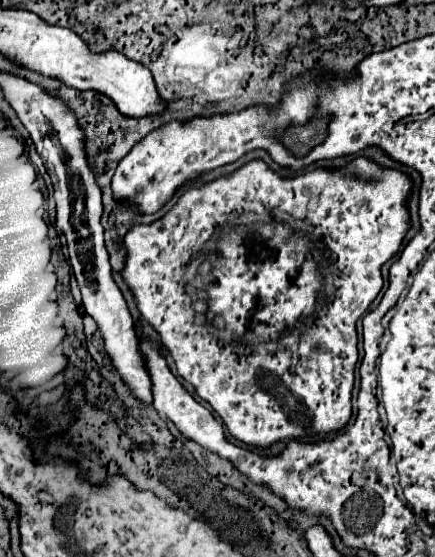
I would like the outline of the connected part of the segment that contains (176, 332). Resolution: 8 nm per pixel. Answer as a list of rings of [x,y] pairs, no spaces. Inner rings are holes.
[[[357,157],[357,159],[353,159],[351,163],[347,163],[347,165],[343,165],[343,167],[339,167],[339,169],[331,169],[331,167],[317,167],[317,169],[313,169],[313,171],[305,171],[305,173],[299,173],[299,175],[293,175],[293,177],[281,177],[281,175],[277,175],[263,159],[253,159],[253,161],[249,161],[249,163],[245,163],[243,167],[239,167],[235,173],[231,173],[231,175],[227,175],[227,177],[221,177],[221,179],[215,179],[213,183],[201,183],[201,185],[197,185],[197,187],[189,187],[189,189],[185,189],[185,193],[179,197],[179,201],[171,207],[171,211],[163,217],[163,219],[159,219],[159,221],[155,221],[155,223],[149,223],[149,225],[131,225],[129,227],[129,231],[125,233],[125,237],[123,237],[123,249],[125,249],[125,265],[123,265],[123,269],[121,269],[121,277],[123,277],[123,281],[127,283],[127,287],[129,287],[129,291],[133,293],[133,297],[135,297],[135,303],[137,303],[137,307],[139,307],[139,313],[143,315],[143,319],[147,319],[149,321],[149,325],[159,333],[161,345],[169,351],[169,355],[175,359],[175,365],[177,365],[177,371],[179,371],[179,375],[185,379],[185,381],[189,381],[193,387],[195,387],[195,393],[203,399],[203,401],[207,401],[219,415],[221,415],[221,419],[225,421],[225,425],[231,425],[229,427],[229,431],[231,431],[231,435],[237,439],[237,441],[241,441],[241,443],[245,443],[245,445],[249,445],[249,447],[259,447],[259,449],[269,449],[269,447],[273,447],[275,443],[279,443],[279,441],[285,441],[285,439],[301,439],[301,437],[305,437],[305,435],[319,435],[319,437],[323,437],[323,435],[327,435],[327,433],[335,433],[335,431],[339,431],[339,429],[343,429],[345,425],[347,425],[347,421],[349,421],[349,417],[351,417],[351,391],[353,391],[353,375],[355,375],[355,365],[357,365],[357,331],[355,331],[355,323],[357,323],[357,319],[359,317],[363,317],[365,313],[367,313],[367,309],[369,309],[369,305],[375,301],[375,297],[379,295],[379,291],[381,291],[381,287],[383,287],[383,277],[381,277],[381,267],[401,249],[401,245],[403,245],[403,239],[405,239],[405,235],[407,235],[407,231],[411,229],[411,217],[409,217],[409,209],[407,209],[407,203],[409,203],[409,195],[411,195],[411,189],[413,189],[413,181],[411,181],[411,177],[407,175],[407,173],[403,173],[403,171],[397,171],[397,169],[389,169],[389,167],[383,167],[383,165],[379,165],[379,163],[375,163],[373,159],[369,159],[369,157]],[[271,207],[279,207],[279,209],[283,209],[283,211],[287,211],[287,213],[291,213],[295,219],[305,220],[310,229],[315,228],[315,232],[310,232],[309,235],[307,233],[303,233],[303,231],[295,231],[287,221],[271,221],[271,223],[249,223],[249,225],[237,225],[237,227],[229,227],[231,225],[231,217],[233,215],[237,215],[237,213],[241,213],[241,211],[255,211],[255,213],[261,213],[261,215],[265,215],[265,211],[269,211]],[[209,239],[213,239],[215,241],[215,253],[197,253],[197,263],[199,263],[199,269],[197,269],[197,273],[195,273],[195,281],[197,283],[201,283],[201,279],[203,279],[203,289],[201,287],[197,287],[199,291],[203,291],[205,293],[205,307],[207,307],[207,313],[209,313],[209,317],[211,317],[211,321],[208,318],[206,313],[195,313],[193,309],[191,309],[191,297],[187,297],[185,295],[185,291],[183,291],[183,273],[185,273],[185,265],[187,265],[187,261],[191,259],[191,255],[195,253],[195,251],[199,251]],[[311,241],[323,241],[325,244],[326,252],[323,252],[326,257],[333,257],[335,259],[335,267],[339,269],[339,275],[335,275],[335,287],[337,287],[337,291],[335,291],[335,295],[333,297],[329,297],[331,299],[331,303],[329,303],[329,307],[323,307],[321,311],[319,311],[319,299],[323,297],[323,287],[325,287],[325,275],[321,275],[321,269],[319,269],[319,263],[317,263],[317,259],[311,255],[311,249],[313,249],[313,243]],[[299,323],[307,323],[305,327],[303,327],[303,333],[301,333],[301,337],[299,337],[299,349],[297,349],[297,359],[293,361],[293,355],[291,353],[287,353],[287,351],[275,351],[271,345],[273,343],[279,343],[283,337],[289,337],[293,331],[297,331],[299,329]],[[215,327],[215,329],[219,329],[219,331],[227,331],[227,333],[231,333],[231,343],[230,345],[226,342],[222,342],[219,340],[217,334],[210,329]]]

